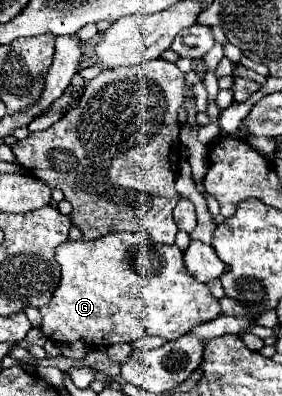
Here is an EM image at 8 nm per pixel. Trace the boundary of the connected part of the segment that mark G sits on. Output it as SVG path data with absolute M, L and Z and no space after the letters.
M115 231L95 241L81 239L59 245L55 259L61 265L61 283L51 301L39 309L43 315L41 331L59 345L83 341L89 347L109 347L115 343L133 343L149 335L175 341L193 327L217 319L221 315L221 305L211 295L207 285L201 285L189 277L183 265L183 251L177 245L163 245L149 239L151 237L141 231Z

